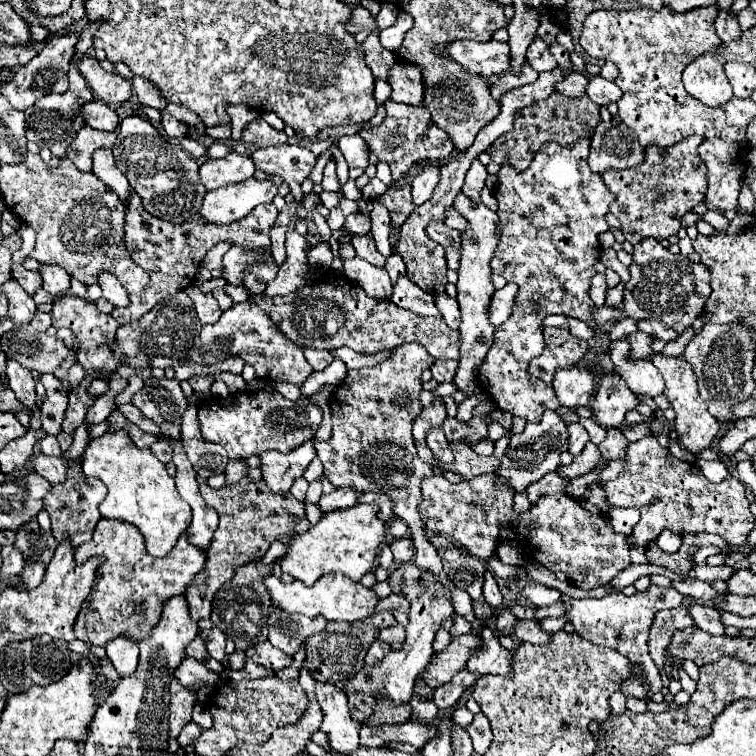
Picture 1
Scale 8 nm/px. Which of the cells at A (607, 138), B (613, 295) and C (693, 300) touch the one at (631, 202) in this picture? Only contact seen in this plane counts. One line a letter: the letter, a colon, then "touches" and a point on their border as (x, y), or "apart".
A: touches (627, 168)
B: apart
C: touches (646, 237)

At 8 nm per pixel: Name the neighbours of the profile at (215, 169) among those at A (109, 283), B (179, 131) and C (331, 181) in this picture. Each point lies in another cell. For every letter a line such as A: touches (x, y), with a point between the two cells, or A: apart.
A: apart
B: apart
C: apart

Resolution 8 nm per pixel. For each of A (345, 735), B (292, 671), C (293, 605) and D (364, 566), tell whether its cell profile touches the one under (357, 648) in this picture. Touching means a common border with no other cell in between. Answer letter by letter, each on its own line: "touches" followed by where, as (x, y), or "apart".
A: touches (329, 681)
B: touches (303, 658)
C: touches (351, 621)
D: apart

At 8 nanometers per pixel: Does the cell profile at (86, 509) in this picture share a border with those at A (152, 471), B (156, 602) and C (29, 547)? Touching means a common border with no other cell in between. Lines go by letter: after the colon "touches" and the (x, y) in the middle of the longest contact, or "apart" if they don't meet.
A: touches (98, 480)
B: touches (92, 535)
C: touches (54, 537)

